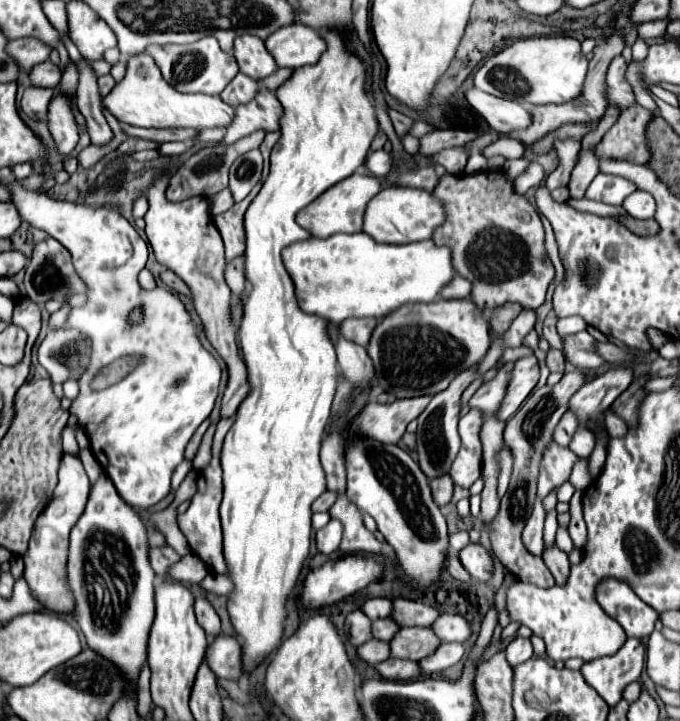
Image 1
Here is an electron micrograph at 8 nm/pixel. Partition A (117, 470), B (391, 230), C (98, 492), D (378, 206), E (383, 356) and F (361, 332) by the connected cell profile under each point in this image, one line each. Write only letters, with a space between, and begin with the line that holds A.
A
B D
C
E
F

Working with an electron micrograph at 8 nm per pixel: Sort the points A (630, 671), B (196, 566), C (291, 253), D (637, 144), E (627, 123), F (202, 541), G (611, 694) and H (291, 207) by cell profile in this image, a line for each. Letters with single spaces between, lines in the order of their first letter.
A G
B
C
D E
F
H

